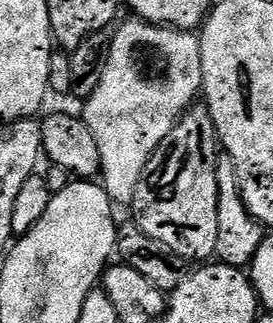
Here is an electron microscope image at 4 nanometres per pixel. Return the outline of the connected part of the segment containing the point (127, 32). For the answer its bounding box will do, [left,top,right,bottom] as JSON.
[82,18,204,205]

